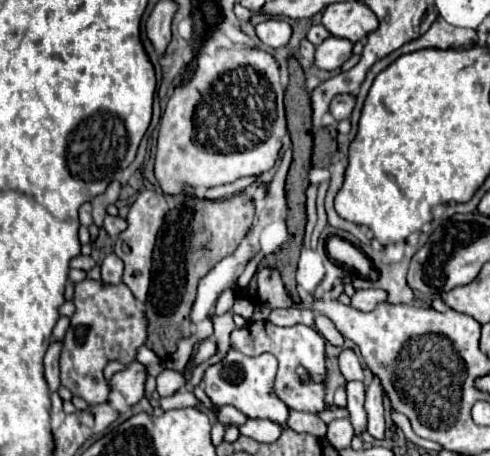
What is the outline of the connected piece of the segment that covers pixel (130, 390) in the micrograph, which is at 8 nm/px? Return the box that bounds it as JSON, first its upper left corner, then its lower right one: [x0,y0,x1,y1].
[107,361,145,405]

